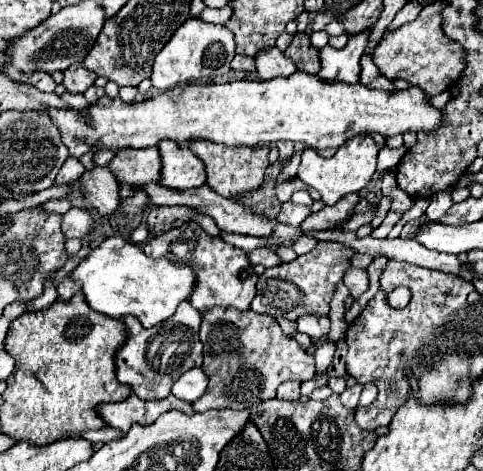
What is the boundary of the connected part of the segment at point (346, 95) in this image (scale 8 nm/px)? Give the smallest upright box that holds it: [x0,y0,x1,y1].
[42,72,444,158]

